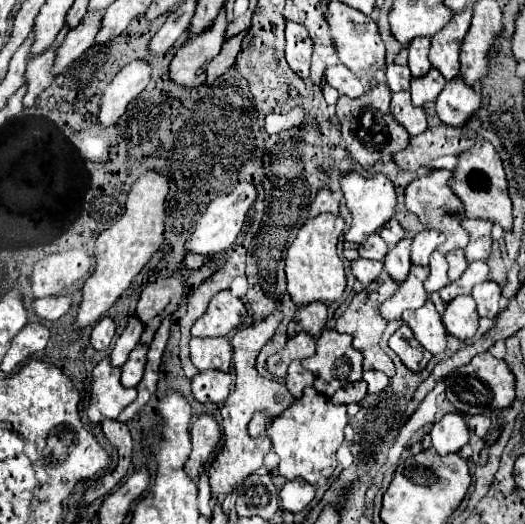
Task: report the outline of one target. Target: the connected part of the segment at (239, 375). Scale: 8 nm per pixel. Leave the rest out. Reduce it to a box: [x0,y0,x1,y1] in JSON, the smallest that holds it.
[209,311,293,501]

